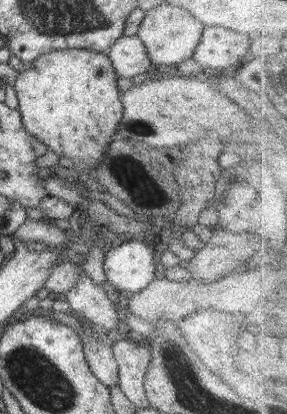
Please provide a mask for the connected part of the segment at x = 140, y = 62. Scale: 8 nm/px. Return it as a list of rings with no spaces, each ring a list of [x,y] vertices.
[[[136,35],[120,36],[109,48],[107,58],[118,78],[131,79],[147,72],[151,64],[145,47]]]

